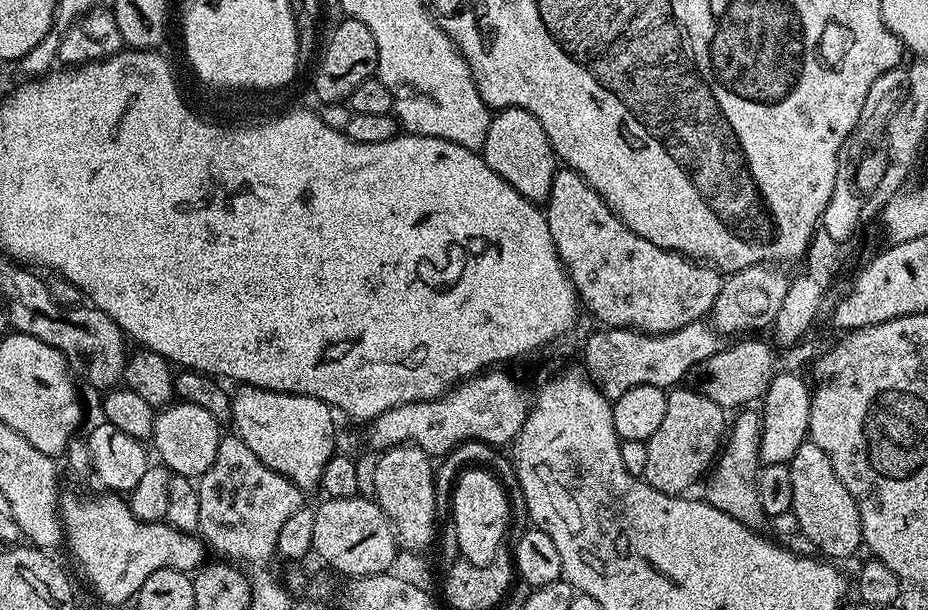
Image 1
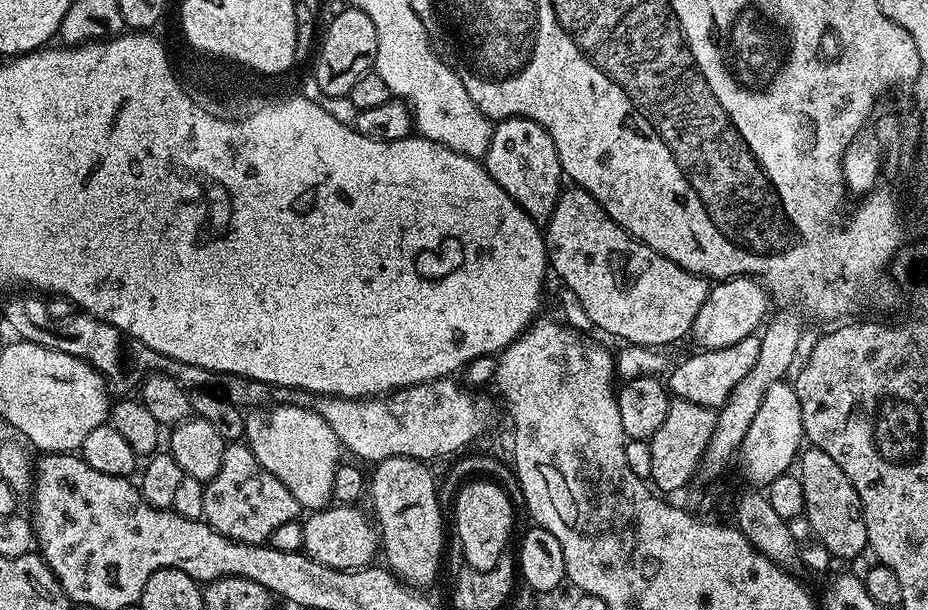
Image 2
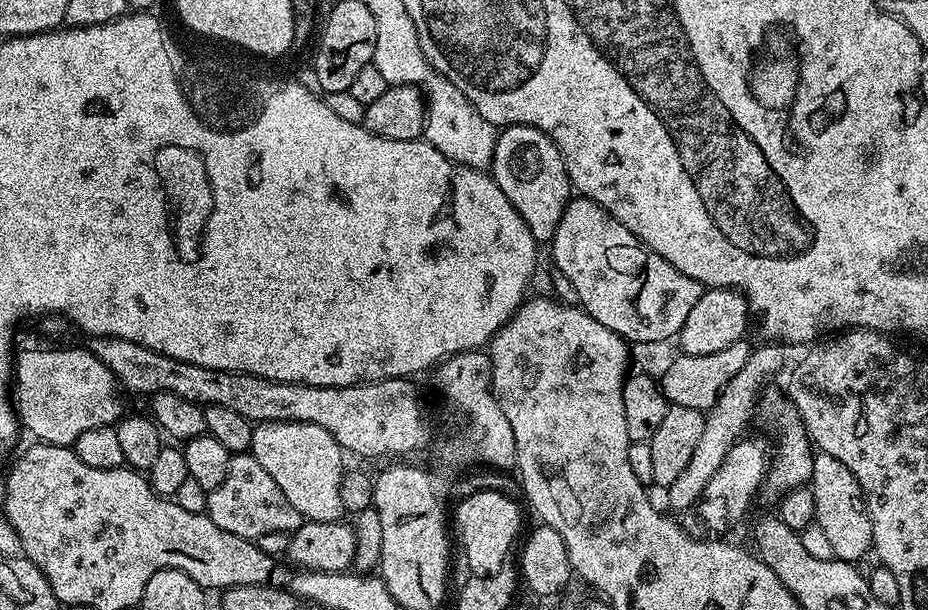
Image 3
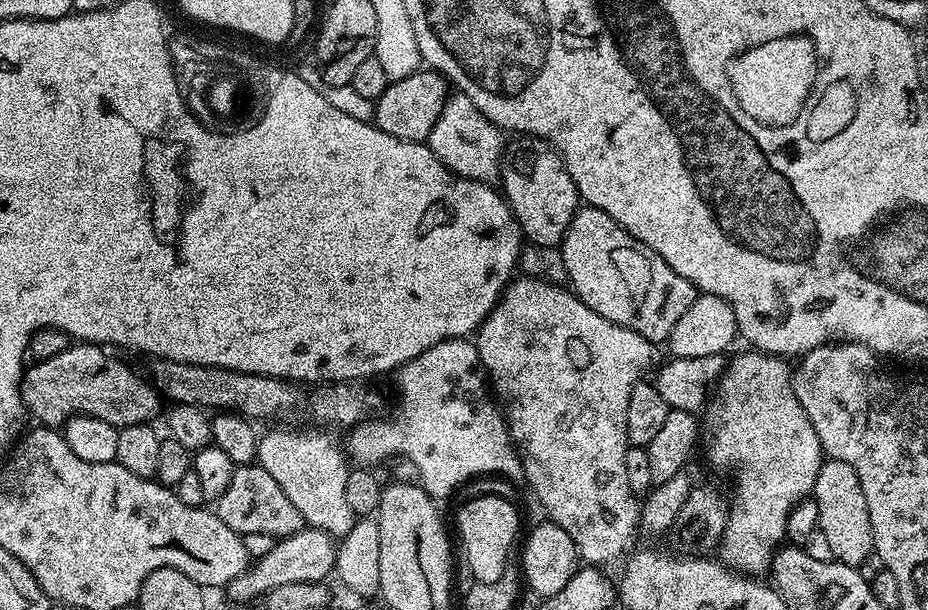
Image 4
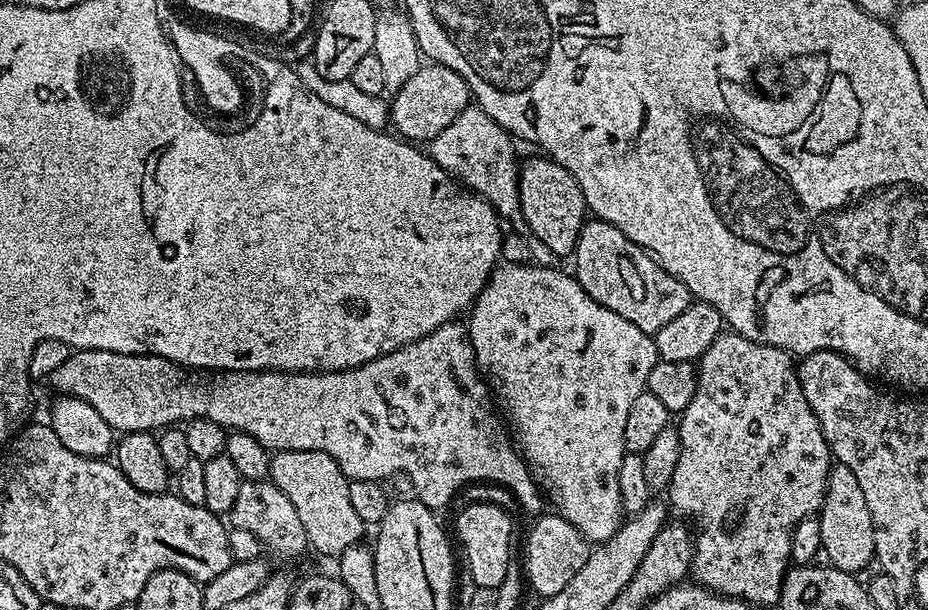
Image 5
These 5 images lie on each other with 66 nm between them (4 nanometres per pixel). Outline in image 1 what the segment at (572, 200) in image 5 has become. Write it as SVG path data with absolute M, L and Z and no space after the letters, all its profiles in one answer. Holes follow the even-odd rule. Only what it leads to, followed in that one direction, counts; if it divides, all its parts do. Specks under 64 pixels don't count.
M521 108L499 109L490 122L490 130L486 130L482 155L490 170L506 178L506 182L510 182L522 198L533 202L547 201L554 174L558 170L558 157L546 130L542 130L542 122L538 122L534 114Z

